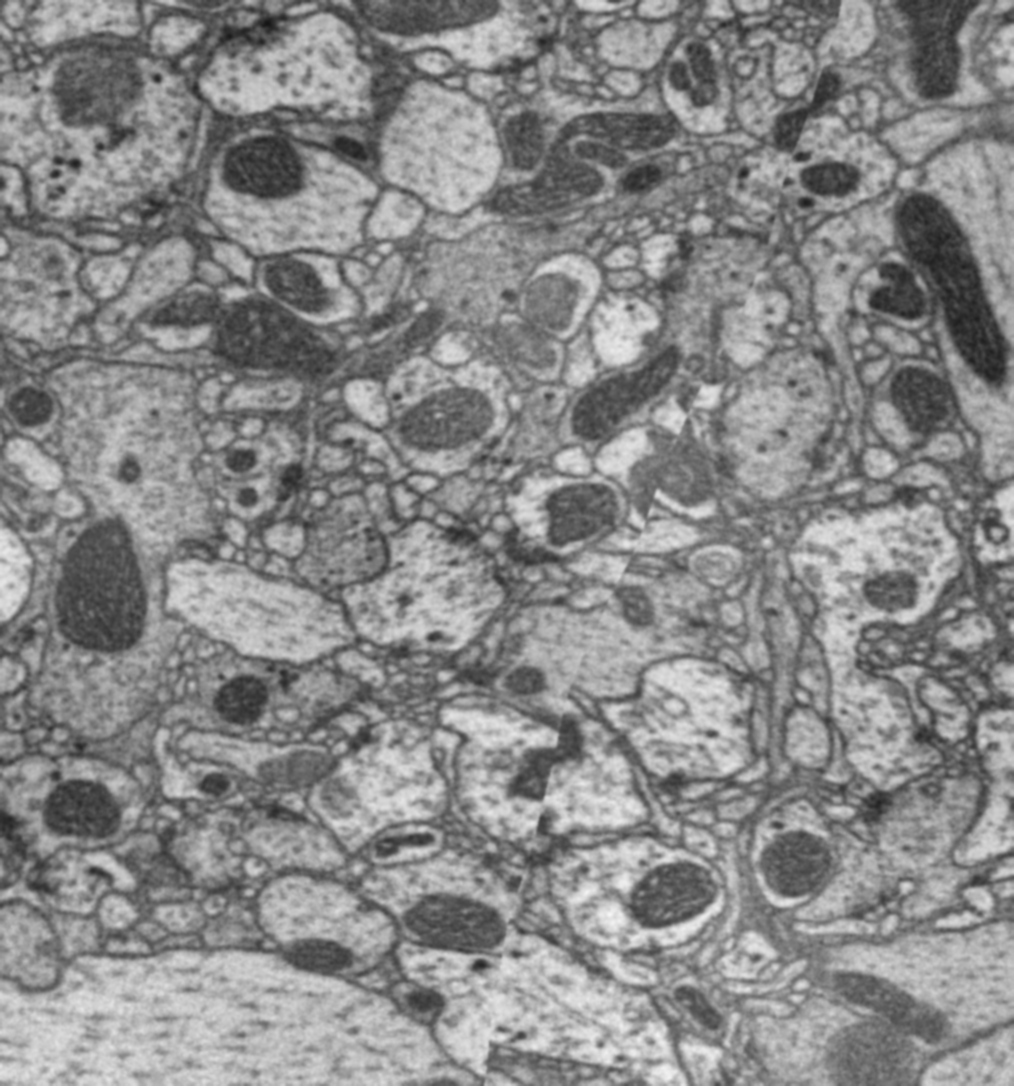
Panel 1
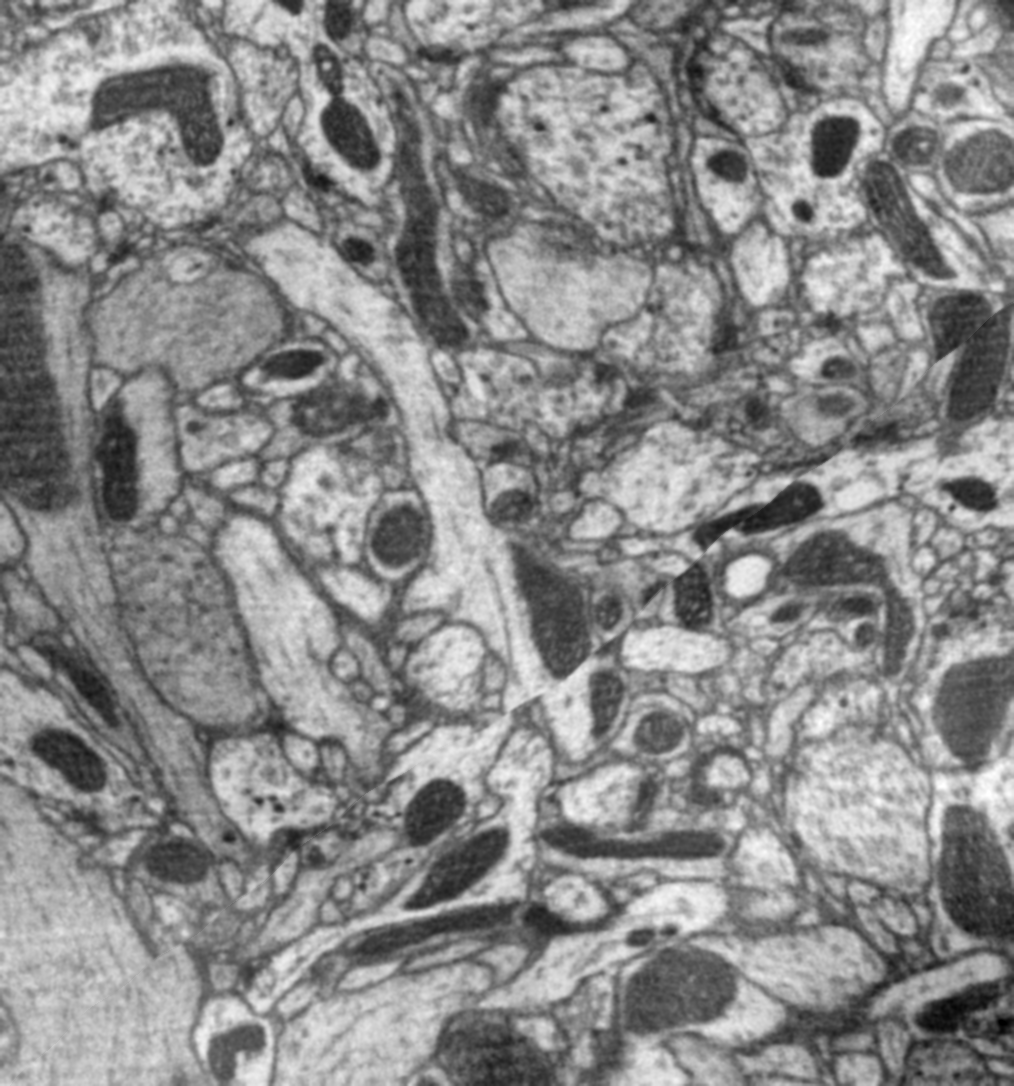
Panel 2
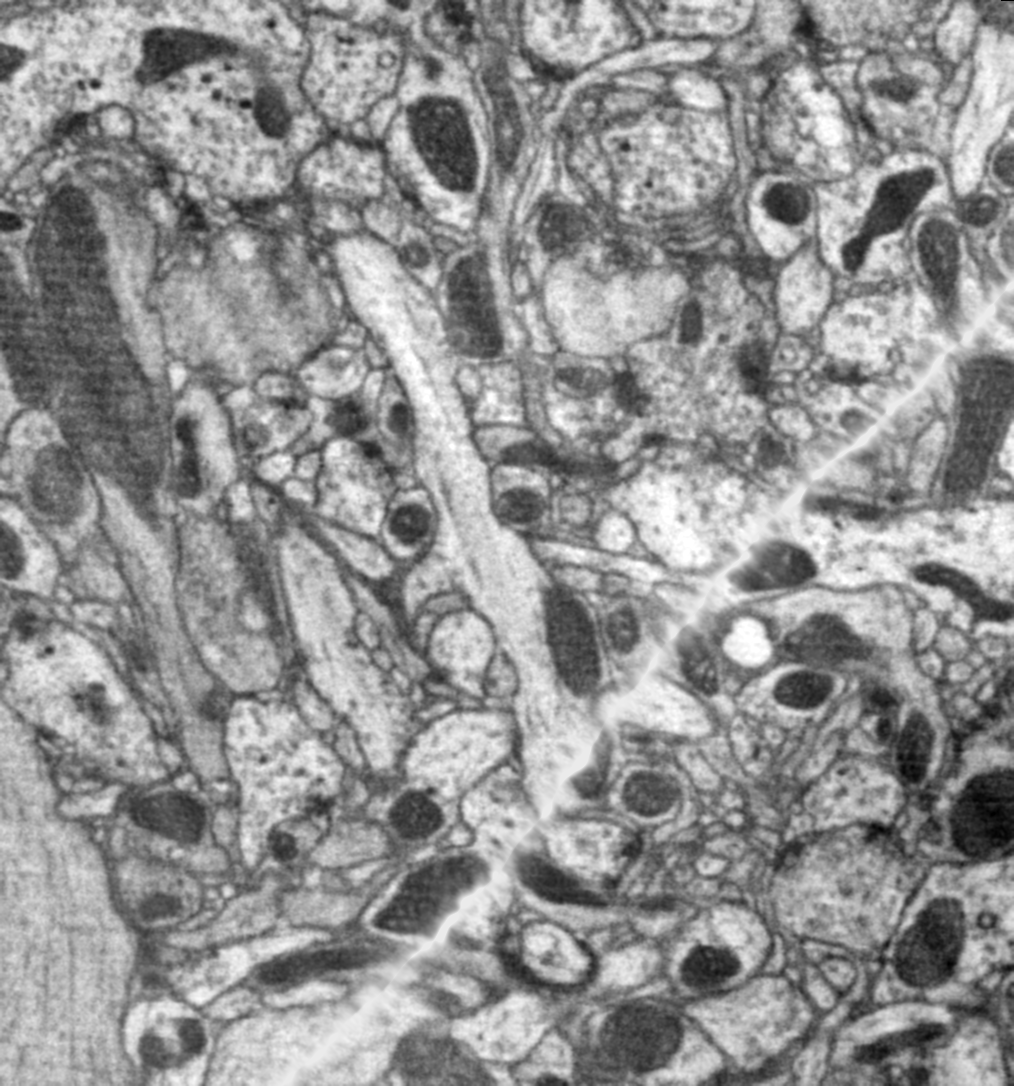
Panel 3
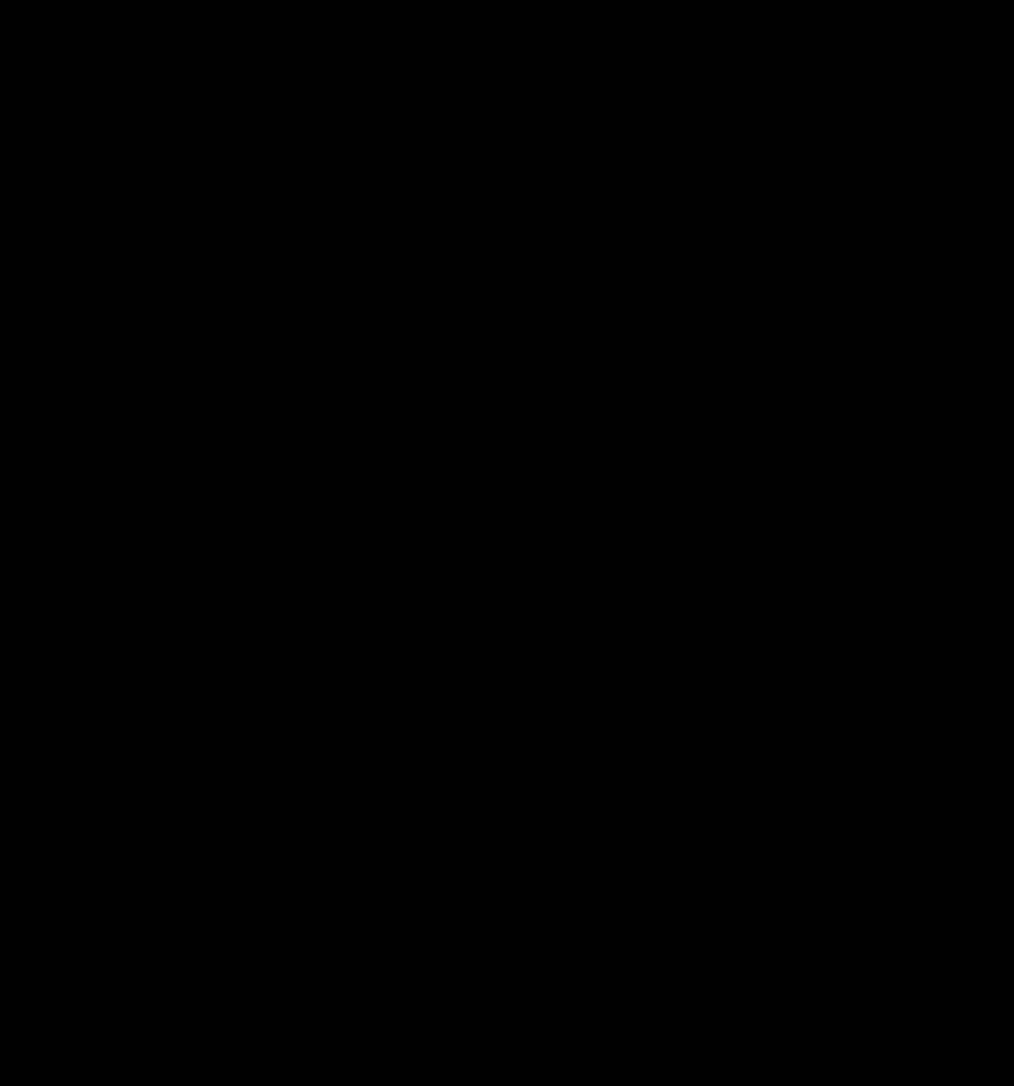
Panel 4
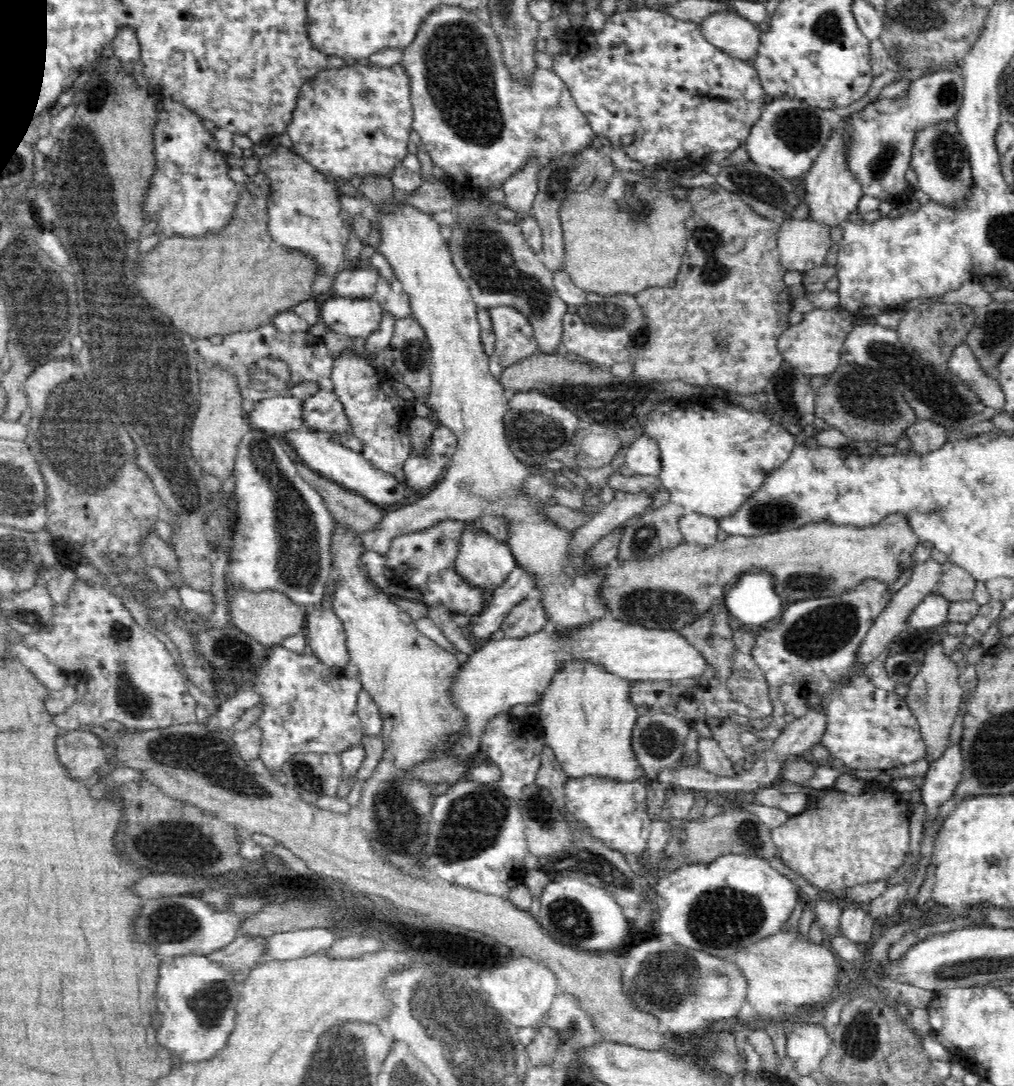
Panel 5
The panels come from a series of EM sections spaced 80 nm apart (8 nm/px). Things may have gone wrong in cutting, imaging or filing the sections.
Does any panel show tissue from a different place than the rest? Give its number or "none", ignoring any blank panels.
1

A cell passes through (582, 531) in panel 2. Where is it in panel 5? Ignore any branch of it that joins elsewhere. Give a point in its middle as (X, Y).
(643, 457)

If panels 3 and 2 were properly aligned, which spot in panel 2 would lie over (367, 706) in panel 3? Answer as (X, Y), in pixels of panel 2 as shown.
(351, 737)

